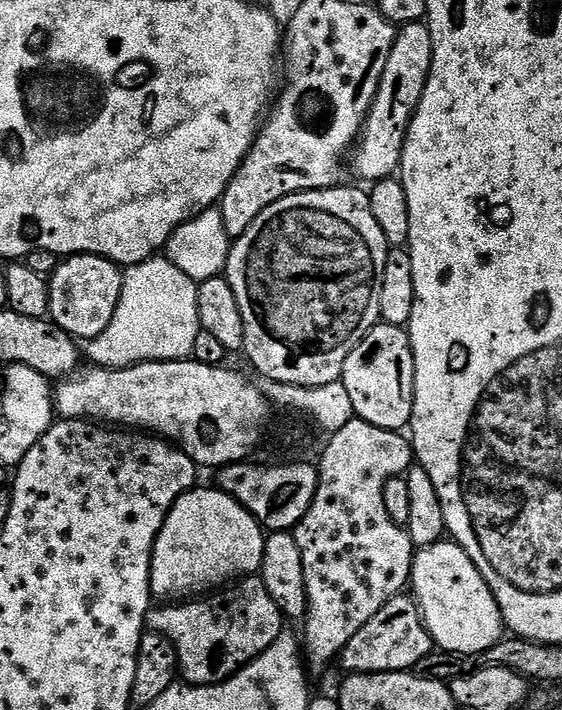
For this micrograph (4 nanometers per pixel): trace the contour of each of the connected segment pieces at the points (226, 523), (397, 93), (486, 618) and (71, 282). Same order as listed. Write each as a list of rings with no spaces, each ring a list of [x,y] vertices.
[[[193,488],[186,495],[179,496],[168,512],[152,551],[152,594],[157,601],[188,602],[229,582],[251,577],[263,569],[265,529],[261,528],[260,523],[235,498],[212,488]]]
[[[427,23],[403,25],[397,31],[386,70],[380,79],[380,89],[372,101],[372,109],[368,111],[367,121],[355,149],[356,172],[362,179],[367,182],[387,180],[399,169],[408,127],[431,72],[432,32]]]
[[[455,542],[432,544],[415,553],[410,588],[437,649],[472,658],[478,652],[490,650],[505,635],[504,616],[490,586],[486,586],[474,562]]]
[[[87,254],[69,256],[60,263],[56,273],[50,277],[51,319],[77,341],[87,342],[97,331],[96,312],[105,314],[115,312],[123,285],[124,277],[121,269],[106,257]]]

